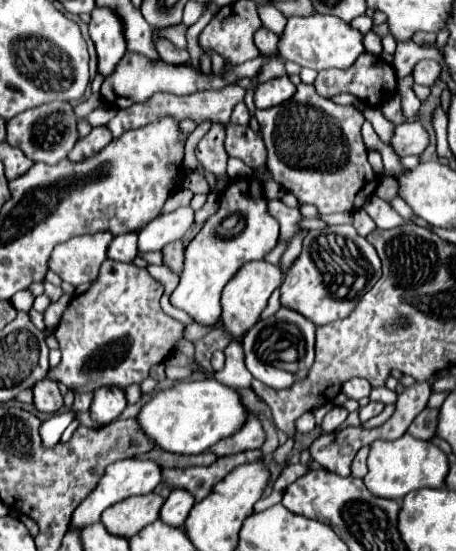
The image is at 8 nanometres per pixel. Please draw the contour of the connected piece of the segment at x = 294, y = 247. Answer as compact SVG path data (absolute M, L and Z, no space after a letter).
M301 233L301 237L293 237L293 241L289 243L289 247L287 247L287 251L285 251L283 259L281 259L281 265L279 265L281 271L287 271L287 265L293 263L299 257L299 253L301 253L301 241L303 241L303 233Z

